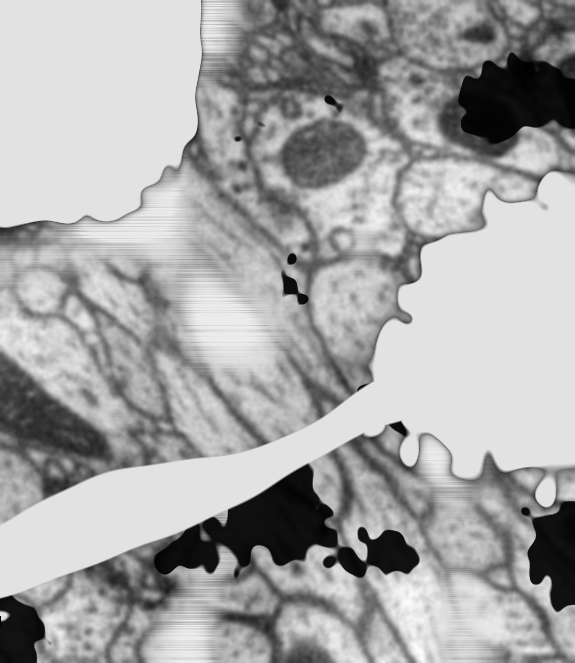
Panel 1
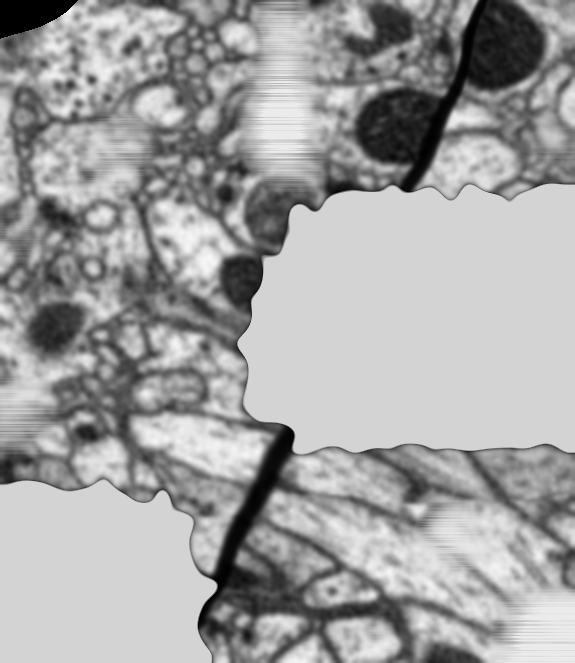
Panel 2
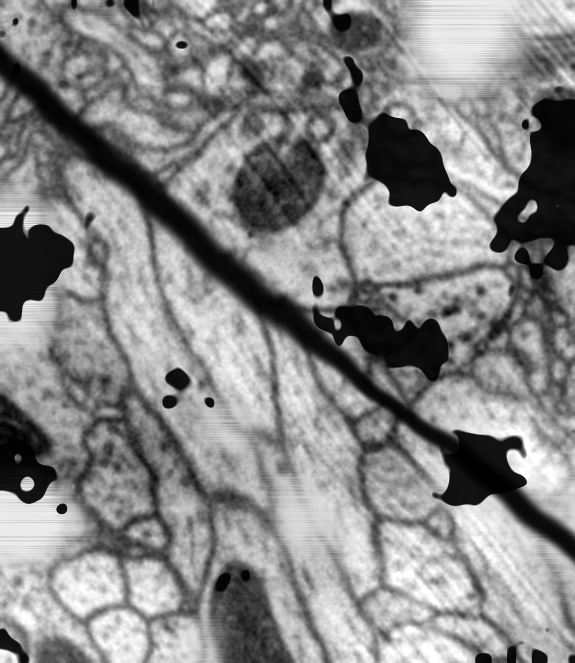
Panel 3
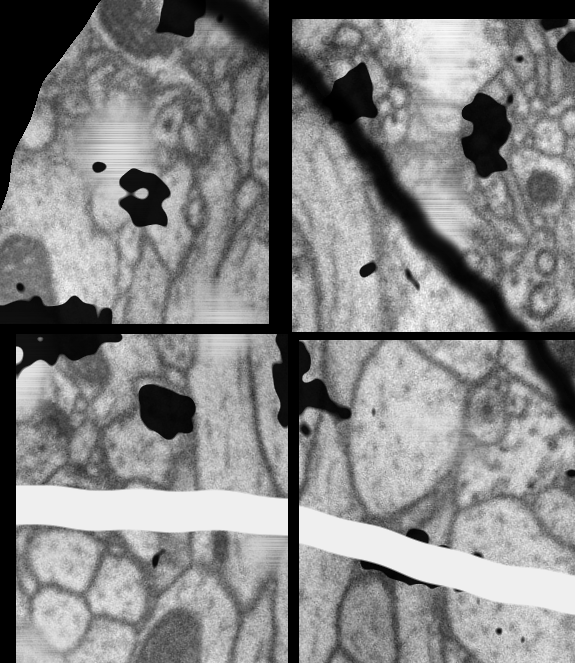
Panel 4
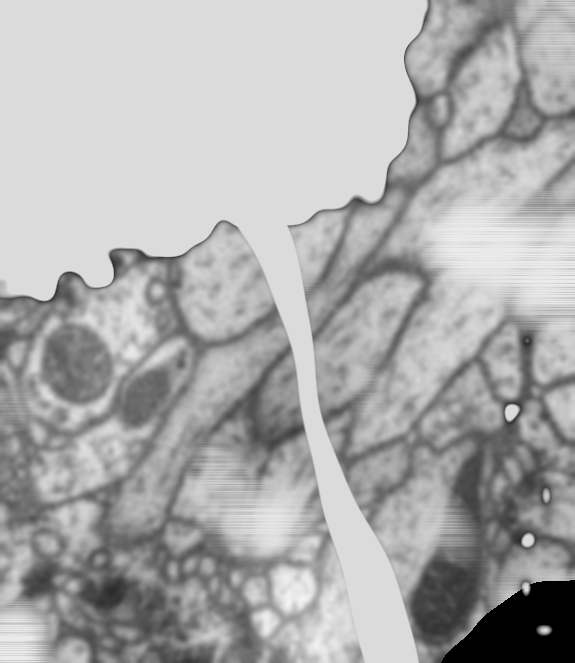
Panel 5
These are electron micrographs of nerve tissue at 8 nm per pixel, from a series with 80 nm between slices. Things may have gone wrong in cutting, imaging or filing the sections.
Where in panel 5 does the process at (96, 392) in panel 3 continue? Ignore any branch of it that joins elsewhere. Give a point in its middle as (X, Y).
(369, 479)

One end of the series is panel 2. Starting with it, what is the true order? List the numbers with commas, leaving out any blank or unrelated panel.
2, 5, 1, 4, 3

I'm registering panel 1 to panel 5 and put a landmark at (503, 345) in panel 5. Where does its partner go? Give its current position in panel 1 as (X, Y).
(265, 596)

